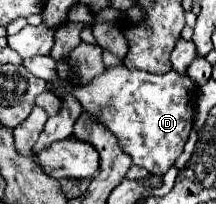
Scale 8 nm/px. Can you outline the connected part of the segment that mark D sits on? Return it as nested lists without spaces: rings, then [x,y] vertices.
[[[33,56],[23,66],[37,78],[51,80],[55,94],[73,94],[81,102],[83,110],[99,124],[115,134],[121,150],[131,156],[133,164],[149,170],[153,176],[163,174],[181,156],[183,146],[191,134],[195,116],[195,94],[197,86],[175,70],[167,74],[151,74],[143,70],[129,70],[125,66],[109,67],[92,82],[82,86],[71,86],[67,80],[59,80],[55,72],[55,60],[51,56]]]

